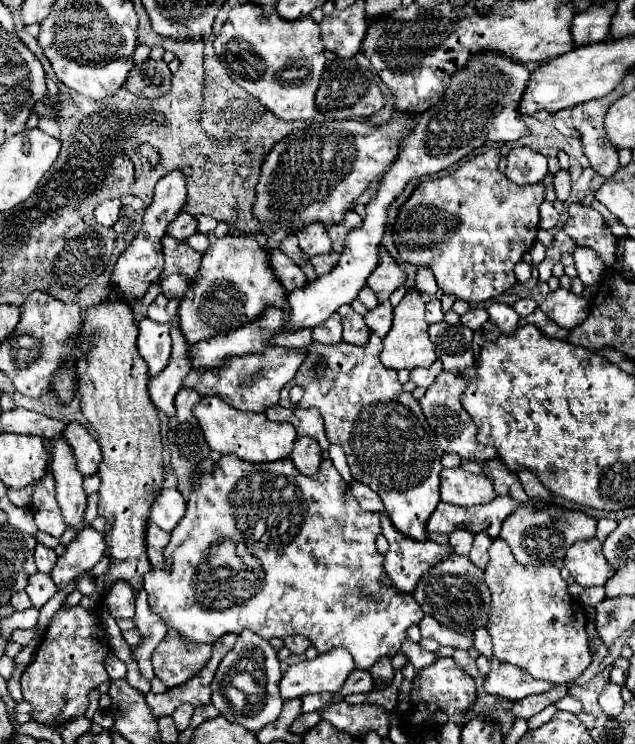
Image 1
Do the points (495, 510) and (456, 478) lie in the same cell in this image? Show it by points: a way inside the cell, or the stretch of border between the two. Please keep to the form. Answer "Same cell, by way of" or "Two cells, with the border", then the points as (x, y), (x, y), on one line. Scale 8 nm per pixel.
Two cells, with the border (441, 500), (444, 501), (444, 503), (450, 505), (457, 505), (458, 507), (468, 508), (478, 505), (486, 505), (486, 503), (493, 501), (497, 496)

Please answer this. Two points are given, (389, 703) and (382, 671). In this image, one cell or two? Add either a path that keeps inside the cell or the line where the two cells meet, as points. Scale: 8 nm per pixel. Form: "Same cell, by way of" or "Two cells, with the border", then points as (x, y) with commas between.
Two cells, with the border (376, 689), (383, 690), (385, 688), (388, 688), (393, 683), (395, 671)

